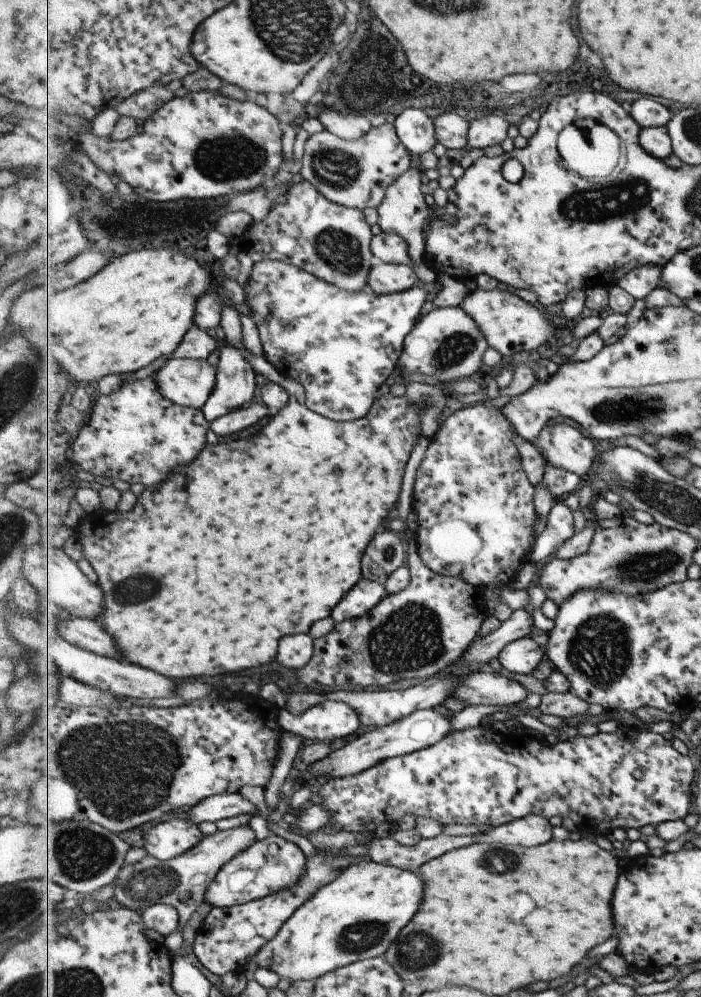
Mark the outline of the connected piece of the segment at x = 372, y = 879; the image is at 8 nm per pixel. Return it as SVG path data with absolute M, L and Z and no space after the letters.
M364 856L359 863L347 870L329 886L321 888L309 902L306 902L291 916L280 934L268 942L252 959L258 967L268 968L294 981L316 981L334 970L365 959L384 956L400 936L400 932L412 922L420 911L425 898L427 881L419 870L403 870L385 866Z

